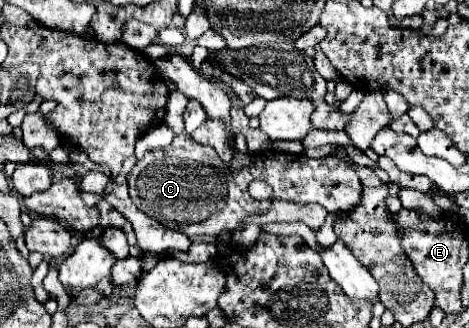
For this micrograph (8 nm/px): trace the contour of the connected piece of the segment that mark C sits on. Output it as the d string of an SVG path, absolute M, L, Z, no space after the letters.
M181 133L173 139L173 143L169 147L145 153L145 157L139 159L135 163L135 167L131 169L131 173L127 175L127 185L129 185L129 197L133 199L137 209L149 217L161 221L163 225L169 225L169 229L177 229L185 235L189 233L189 237L217 235L223 229L229 231L229 229L239 227L247 219L251 209L257 209L257 213L263 213L265 209L269 209L269 201L257 203L247 191L249 183L255 179L261 179L261 181L269 183L271 187L277 187L277 199L285 199L285 201L293 201L293 203L319 203L329 213L355 209L361 201L361 179L357 177L353 165L349 165L345 159L341 159L341 167L339 167L339 161L335 161L335 159L337 157L311 159L307 155L265 151L265 153L257 153L257 155L235 153L233 159L229 163L225 163L217 157L213 147L195 143L189 133Z

